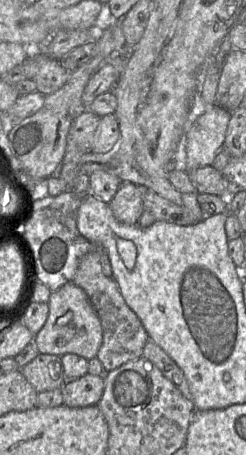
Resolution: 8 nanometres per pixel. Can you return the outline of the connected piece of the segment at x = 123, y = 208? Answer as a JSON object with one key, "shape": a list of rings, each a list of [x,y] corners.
{"shape":[[[121,182],[115,196],[108,203],[117,221],[125,225],[137,224],[144,212],[140,186]]]}

